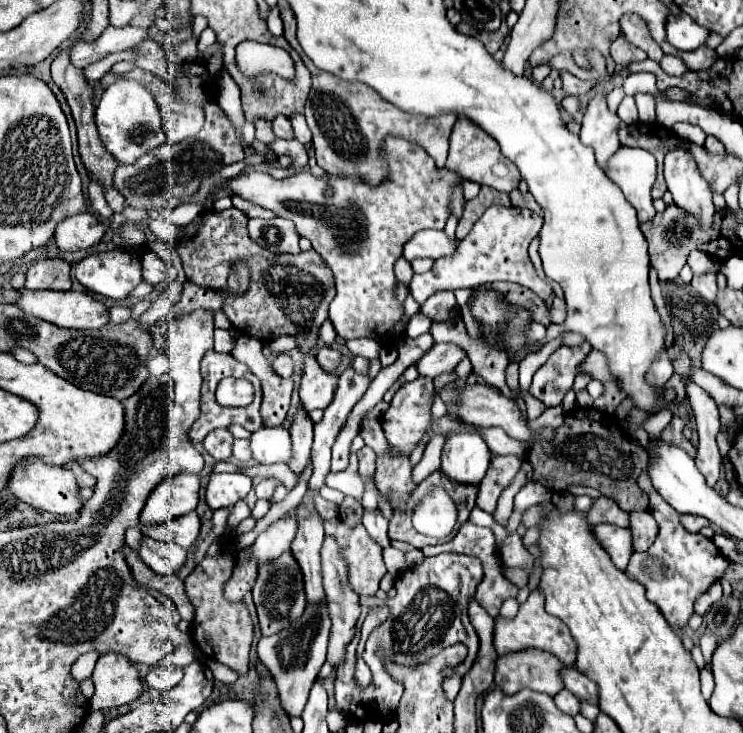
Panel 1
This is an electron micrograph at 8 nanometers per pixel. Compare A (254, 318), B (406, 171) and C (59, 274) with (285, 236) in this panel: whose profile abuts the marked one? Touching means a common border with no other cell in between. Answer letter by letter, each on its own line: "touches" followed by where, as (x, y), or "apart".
A: touches (262, 246)
B: touches (290, 220)
C: apart

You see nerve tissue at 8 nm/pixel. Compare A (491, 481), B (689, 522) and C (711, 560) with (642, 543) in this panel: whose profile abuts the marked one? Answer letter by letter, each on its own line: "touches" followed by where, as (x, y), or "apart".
A: apart
B: apart
C: touches (657, 533)

